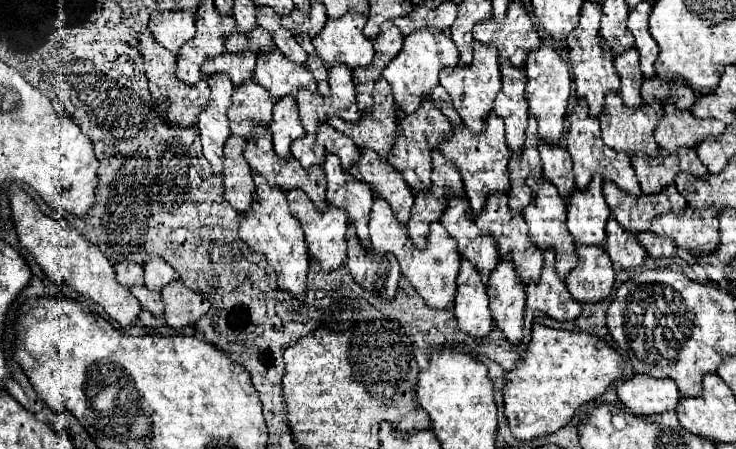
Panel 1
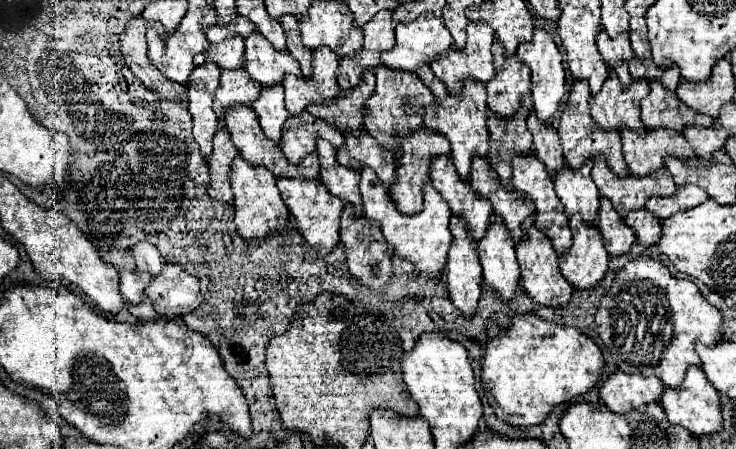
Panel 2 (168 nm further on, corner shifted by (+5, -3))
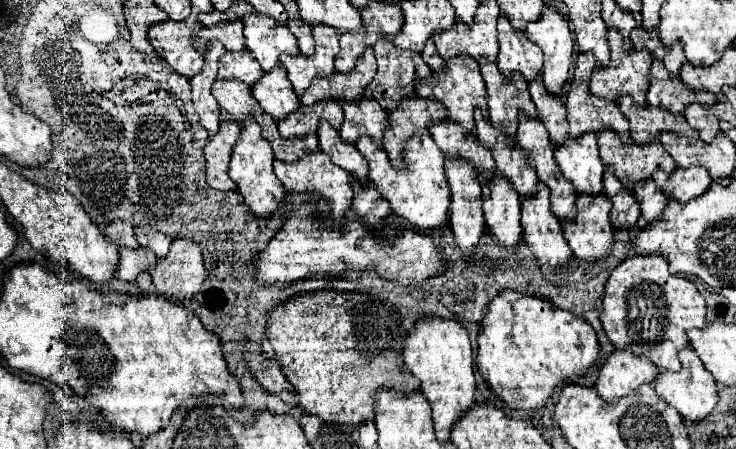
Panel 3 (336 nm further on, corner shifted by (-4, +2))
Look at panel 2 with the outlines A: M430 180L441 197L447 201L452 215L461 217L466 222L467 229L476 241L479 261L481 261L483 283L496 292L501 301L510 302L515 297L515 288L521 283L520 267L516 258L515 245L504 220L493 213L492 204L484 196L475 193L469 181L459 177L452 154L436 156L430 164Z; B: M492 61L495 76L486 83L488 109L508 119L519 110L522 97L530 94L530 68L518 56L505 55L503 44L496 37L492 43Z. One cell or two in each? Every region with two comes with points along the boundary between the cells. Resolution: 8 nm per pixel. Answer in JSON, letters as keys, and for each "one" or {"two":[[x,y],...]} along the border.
{"A":{"two":[[492,212],[489,216],[485,233],[476,241]]},"B":"one"}

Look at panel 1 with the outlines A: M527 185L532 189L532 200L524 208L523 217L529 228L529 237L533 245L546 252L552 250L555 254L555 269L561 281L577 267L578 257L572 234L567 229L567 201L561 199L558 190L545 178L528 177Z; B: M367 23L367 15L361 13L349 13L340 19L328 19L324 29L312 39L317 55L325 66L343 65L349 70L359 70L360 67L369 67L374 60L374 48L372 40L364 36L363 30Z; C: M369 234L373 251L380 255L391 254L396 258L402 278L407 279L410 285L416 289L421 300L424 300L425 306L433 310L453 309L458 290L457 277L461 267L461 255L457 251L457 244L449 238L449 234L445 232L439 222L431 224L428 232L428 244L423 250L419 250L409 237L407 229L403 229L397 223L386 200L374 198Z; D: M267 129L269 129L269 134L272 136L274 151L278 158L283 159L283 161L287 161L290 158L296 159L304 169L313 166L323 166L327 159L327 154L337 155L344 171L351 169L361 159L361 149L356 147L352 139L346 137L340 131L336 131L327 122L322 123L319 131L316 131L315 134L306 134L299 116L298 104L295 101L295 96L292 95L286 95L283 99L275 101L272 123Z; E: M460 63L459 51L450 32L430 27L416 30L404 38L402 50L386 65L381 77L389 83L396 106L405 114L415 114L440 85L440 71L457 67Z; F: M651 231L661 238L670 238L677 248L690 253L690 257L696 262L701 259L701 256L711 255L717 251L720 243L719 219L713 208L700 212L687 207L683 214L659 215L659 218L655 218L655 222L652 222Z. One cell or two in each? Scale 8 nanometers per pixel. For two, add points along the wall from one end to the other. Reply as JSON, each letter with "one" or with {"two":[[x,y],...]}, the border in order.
{"A":"one","B":"one","C":"one","D":{"two":[[305,134],[291,144],[291,157]]},"E":"one","F":"one"}

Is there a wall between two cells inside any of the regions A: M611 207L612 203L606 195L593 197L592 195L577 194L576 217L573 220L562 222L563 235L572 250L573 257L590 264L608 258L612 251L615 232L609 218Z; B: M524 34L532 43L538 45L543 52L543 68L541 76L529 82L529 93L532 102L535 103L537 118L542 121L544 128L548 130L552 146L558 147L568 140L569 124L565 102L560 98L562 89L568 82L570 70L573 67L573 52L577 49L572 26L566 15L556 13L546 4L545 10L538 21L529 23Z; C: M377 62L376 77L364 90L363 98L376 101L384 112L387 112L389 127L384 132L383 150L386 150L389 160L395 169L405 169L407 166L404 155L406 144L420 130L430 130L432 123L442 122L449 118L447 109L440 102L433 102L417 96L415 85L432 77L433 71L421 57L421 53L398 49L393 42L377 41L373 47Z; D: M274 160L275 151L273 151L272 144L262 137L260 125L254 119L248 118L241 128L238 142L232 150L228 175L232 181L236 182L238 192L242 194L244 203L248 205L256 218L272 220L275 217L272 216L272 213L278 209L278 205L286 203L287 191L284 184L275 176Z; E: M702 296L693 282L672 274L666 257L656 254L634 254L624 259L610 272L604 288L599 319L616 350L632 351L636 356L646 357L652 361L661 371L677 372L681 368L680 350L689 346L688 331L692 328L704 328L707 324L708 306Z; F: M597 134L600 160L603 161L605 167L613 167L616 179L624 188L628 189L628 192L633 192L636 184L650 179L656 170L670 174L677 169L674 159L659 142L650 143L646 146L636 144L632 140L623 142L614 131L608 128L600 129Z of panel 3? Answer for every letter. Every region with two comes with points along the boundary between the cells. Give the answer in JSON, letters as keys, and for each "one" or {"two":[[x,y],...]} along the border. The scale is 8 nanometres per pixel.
{"A":"one","B":{"two":[[541,76],[543,86],[559,98]]},"C":{"two":[[416,96],[402,100],[393,111],[387,113]]},"D":"one","E":"one","F":"one"}

